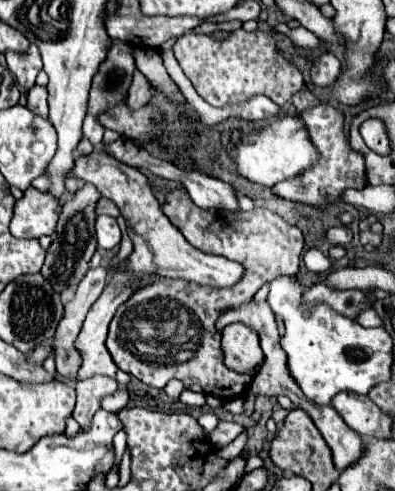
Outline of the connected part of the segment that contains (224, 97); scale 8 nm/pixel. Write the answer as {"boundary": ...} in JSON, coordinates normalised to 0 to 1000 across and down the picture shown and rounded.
{"boundary":[[[605,59],[580,67],[570,79],[478,63],[448,79],[438,108],[494,185],[539,218],[615,210],[656,189],[704,193],[724,212],[742,189],[772,173],[762,145],[706,112],[696,81],[671,63],[625,67],[620,59]]]}

